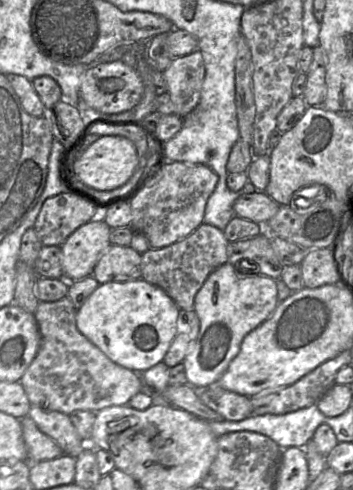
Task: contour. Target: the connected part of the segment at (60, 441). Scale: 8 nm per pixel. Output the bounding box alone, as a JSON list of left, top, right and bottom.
[27,405,93,458]

